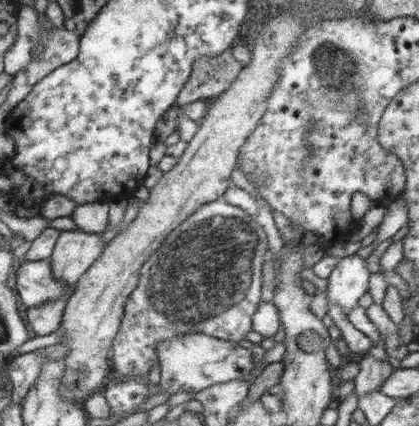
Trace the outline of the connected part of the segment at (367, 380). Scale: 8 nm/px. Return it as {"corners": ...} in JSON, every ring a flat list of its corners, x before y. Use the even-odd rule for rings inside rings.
{"corners":[[369,354,363,357,358,365,360,366,359,372,354,379,354,390,357,397,363,396,367,392,373,392,373,390,381,391,381,384,395,369,393,362,383,362]]}

